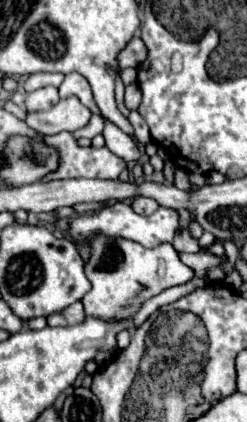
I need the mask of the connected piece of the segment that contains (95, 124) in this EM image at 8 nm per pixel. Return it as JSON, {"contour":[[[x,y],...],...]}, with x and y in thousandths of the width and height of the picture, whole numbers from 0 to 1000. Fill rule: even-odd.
{"contour":[[[377,270],[372,284],[356,289],[356,299],[308,308],[291,322],[308,327],[381,327],[385,320],[409,318],[421,303],[425,282],[405,270]]]}

